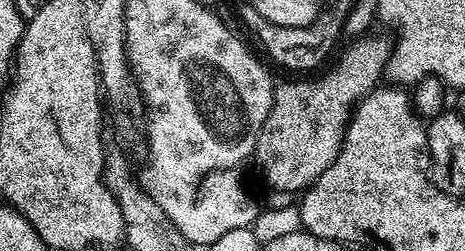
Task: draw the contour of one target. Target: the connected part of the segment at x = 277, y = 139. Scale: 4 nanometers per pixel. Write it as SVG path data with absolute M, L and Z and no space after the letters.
M390 37L359 38L328 74L308 77L308 82L283 82L274 87L269 116L263 122L253 155L263 169L264 180L273 189L306 191L333 164L355 107L380 85L392 49Z

